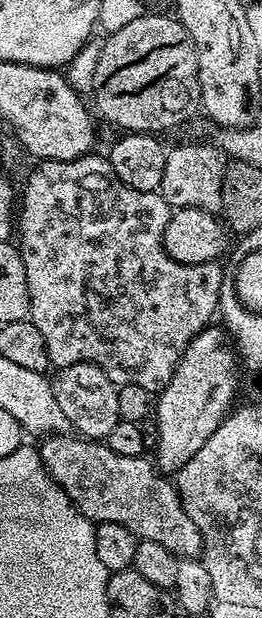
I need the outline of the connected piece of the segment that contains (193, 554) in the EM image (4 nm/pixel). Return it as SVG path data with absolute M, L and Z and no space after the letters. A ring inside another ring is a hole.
M48 436L43 439L44 443L39 443L38 449L40 459L44 462L44 467L48 469L48 474L59 484L70 496L74 503L87 518L93 523L113 522L122 524L122 528L130 528L137 539L154 540L154 544L162 544L177 558L200 558L204 552L204 541L202 532L198 532L198 524L190 520L186 508L182 504L180 495L177 494L175 485L151 461L147 462L147 457L141 456L118 456L103 441L85 440L80 436Z

